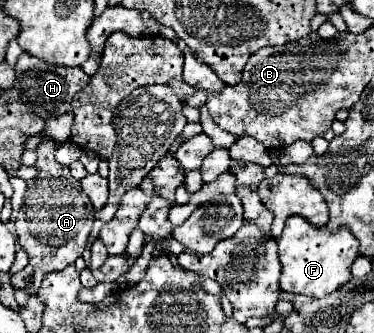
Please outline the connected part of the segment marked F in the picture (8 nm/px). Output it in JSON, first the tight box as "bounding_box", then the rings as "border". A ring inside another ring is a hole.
{"bounding_box":[278,215,358,297],"border":[[[292,215],[286,221],[284,233],[278,237],[278,255],[282,263],[280,289],[310,297],[326,297],[350,281],[350,265],[358,257],[358,239],[346,229],[328,231],[328,227],[312,227],[308,219]]]}

